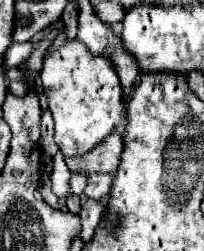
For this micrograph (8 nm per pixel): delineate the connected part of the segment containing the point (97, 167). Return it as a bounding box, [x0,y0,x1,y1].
[66,129,122,173]

